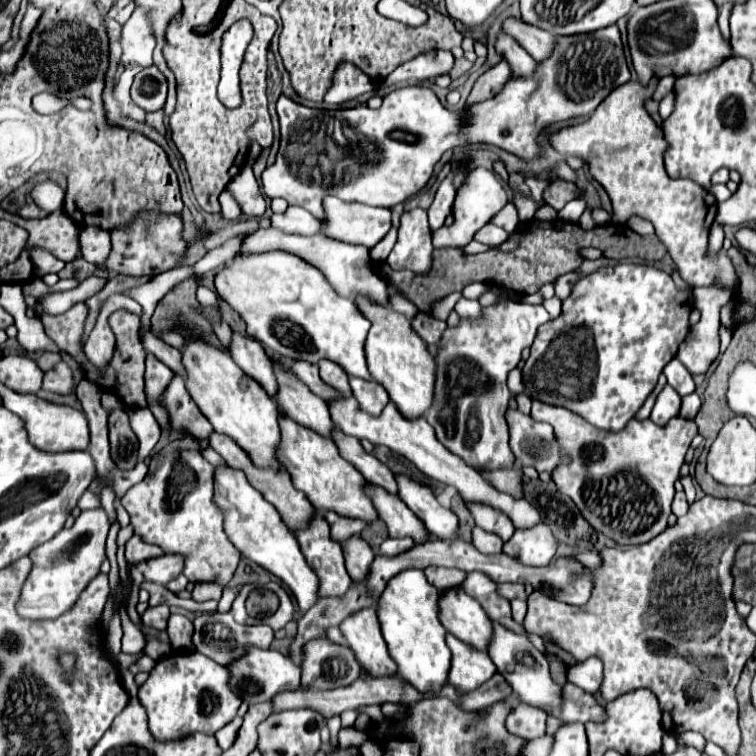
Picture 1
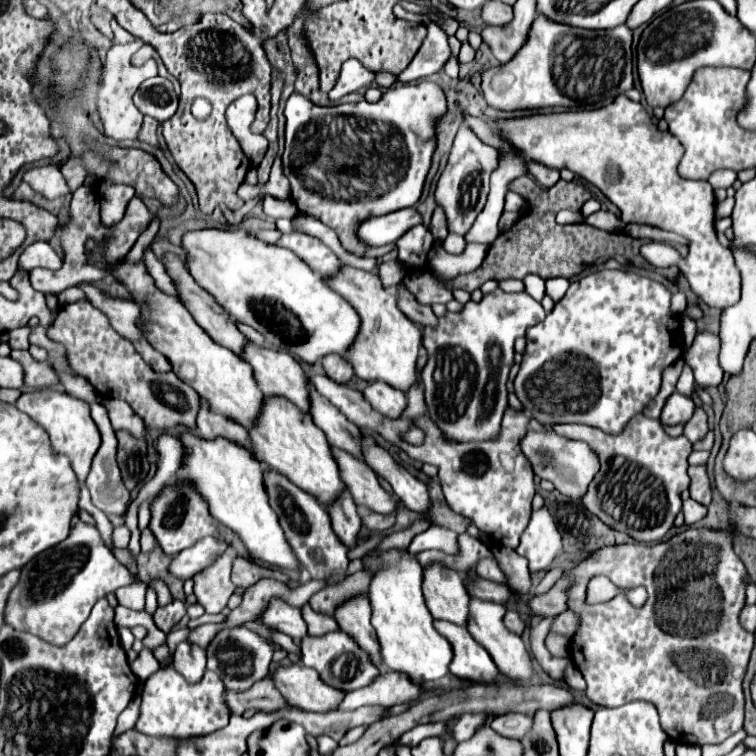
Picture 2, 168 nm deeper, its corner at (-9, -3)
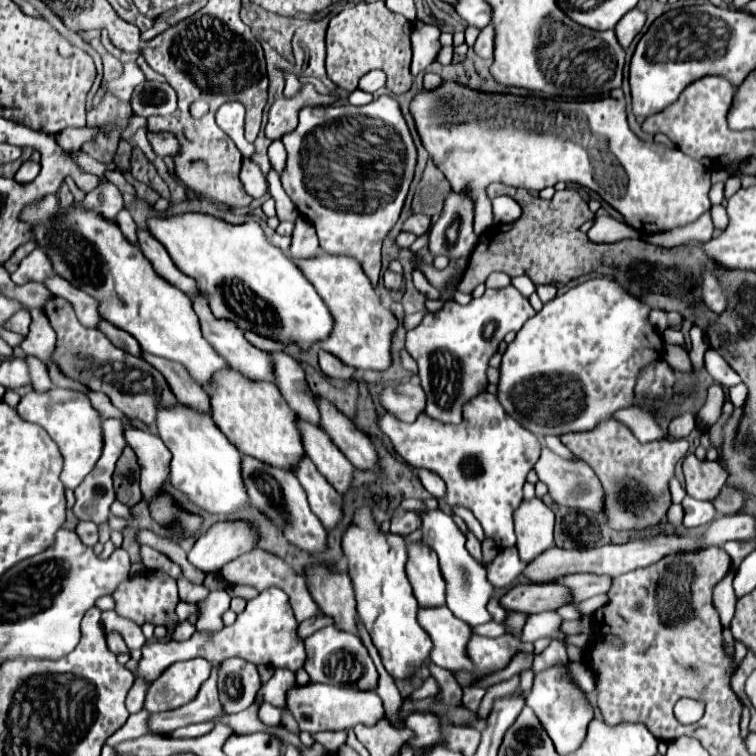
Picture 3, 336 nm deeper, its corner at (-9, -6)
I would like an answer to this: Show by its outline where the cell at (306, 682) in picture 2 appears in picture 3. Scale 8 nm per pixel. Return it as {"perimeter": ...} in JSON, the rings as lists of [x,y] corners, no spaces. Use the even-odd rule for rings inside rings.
{"perimeter":[[[296,685],[288,691],[288,709],[292,711],[294,719],[298,721],[300,731],[318,733],[318,731],[342,731],[352,729],[356,725],[376,725],[380,719],[384,719],[384,707],[382,699],[376,695],[376,691],[352,691],[344,687],[332,687],[332,685]]]}

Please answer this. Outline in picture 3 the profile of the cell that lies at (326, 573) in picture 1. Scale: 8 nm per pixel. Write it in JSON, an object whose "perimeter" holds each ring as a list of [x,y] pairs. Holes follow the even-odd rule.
{"perimeter":[[[242,455],[242,479],[246,493],[250,497],[250,503],[266,513],[286,535],[286,539],[306,551],[324,551],[326,549],[326,529],[322,527],[320,519],[310,511],[308,499],[304,495],[304,489],[300,487],[298,479],[292,475],[292,471],[262,463],[256,457]]]}

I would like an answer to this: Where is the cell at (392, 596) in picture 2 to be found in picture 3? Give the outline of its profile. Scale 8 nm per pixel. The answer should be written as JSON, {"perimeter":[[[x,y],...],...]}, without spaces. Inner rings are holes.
{"perimeter":[[[356,509],[350,527],[342,535],[342,551],[348,559],[348,575],[354,585],[356,611],[378,649],[386,671],[394,679],[406,679],[430,659],[432,641],[416,619],[418,603],[408,583],[404,565],[406,541],[394,533],[382,533],[370,509]]]}

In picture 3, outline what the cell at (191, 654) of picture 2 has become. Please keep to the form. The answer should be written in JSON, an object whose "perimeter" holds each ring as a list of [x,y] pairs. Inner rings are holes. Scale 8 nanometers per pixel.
{"perimeter":[[[196,657],[172,663],[146,691],[144,709],[158,713],[182,707],[196,697],[200,685],[208,679],[212,663]]]}

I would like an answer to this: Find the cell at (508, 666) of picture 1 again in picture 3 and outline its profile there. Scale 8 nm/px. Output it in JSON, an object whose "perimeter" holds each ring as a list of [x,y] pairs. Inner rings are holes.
{"perimeter":[[[406,499],[406,501],[402,501],[402,509],[404,511],[414,511],[414,513],[422,515],[422,533],[424,533],[422,543],[428,543],[428,547],[432,547],[438,553],[440,571],[442,571],[442,577],[444,577],[444,583],[446,583],[446,607],[458,619],[466,621],[470,627],[488,623],[490,615],[486,611],[486,603],[494,595],[494,587],[488,583],[486,571],[482,569],[482,565],[476,559],[472,559],[472,555],[468,555],[468,551],[464,547],[466,537],[456,527],[456,523],[452,521],[452,517],[448,513],[440,511],[440,509],[428,511],[424,507],[424,503],[418,501],[418,499]]]}

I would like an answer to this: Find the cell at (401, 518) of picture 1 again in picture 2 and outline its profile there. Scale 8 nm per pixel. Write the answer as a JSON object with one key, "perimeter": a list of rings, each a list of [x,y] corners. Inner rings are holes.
{"perimeter":[[[332,448],[332,452],[336,452],[336,460],[340,464],[340,476],[344,476],[344,482],[348,484],[348,492],[352,494],[358,506],[364,504],[366,508],[378,514],[398,512],[398,504],[394,496],[378,484],[376,472],[366,462],[360,464],[360,460],[348,456],[348,452],[340,452],[338,448]]]}

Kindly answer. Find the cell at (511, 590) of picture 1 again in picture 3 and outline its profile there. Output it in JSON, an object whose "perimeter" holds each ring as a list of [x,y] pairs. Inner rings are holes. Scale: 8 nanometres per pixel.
{"perimeter":[[[576,573],[576,575],[568,575],[564,577],[562,585],[570,587],[572,593],[574,593],[574,599],[576,603],[584,601],[584,599],[590,599],[594,595],[600,595],[600,593],[606,593],[612,585],[612,577],[610,575],[594,575],[594,573]]]}

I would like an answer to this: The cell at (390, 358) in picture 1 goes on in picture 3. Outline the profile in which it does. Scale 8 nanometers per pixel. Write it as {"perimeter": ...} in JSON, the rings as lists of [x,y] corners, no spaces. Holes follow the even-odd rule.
{"perimeter":[[[318,253],[308,259],[294,259],[294,263],[314,285],[334,319],[332,333],[328,339],[318,341],[318,347],[362,371],[384,371],[390,367],[390,337],[396,331],[398,321],[386,307],[382,307],[380,297],[372,289],[360,263],[354,257],[336,257],[328,253]]]}

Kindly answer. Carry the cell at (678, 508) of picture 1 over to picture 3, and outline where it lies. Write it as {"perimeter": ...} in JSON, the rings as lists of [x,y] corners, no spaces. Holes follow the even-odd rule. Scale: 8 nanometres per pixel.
{"perimeter":[[[684,497],[682,507],[684,507],[684,527],[702,527],[716,517],[716,511],[708,501],[696,501],[692,497]]]}

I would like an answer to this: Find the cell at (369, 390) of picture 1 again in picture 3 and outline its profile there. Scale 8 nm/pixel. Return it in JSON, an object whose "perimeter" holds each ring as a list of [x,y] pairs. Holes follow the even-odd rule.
{"perimeter":[[[414,383],[386,387],[380,393],[380,401],[388,409],[388,413],[396,415],[400,421],[406,423],[416,421],[416,417],[426,409],[426,393],[420,385]]]}

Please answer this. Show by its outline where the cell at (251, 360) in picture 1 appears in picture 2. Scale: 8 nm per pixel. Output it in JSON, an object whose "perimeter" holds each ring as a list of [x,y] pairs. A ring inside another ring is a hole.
{"perimeter":[[[166,254],[164,266],[166,266],[166,272],[172,276],[172,280],[174,280],[176,288],[178,288],[178,292],[180,292],[182,304],[184,304],[186,308],[190,308],[192,316],[194,316],[194,318],[198,320],[198,324],[208,332],[208,336],[210,336],[214,342],[218,342],[220,346],[224,346],[224,348],[232,350],[234,354],[242,356],[242,354],[244,354],[244,348],[246,348],[246,344],[248,344],[248,338],[236,328],[236,320],[234,320],[220,304],[216,304],[216,300],[214,300],[204,288],[200,288],[200,286],[194,282],[194,278],[190,276],[188,268],[186,268],[174,254]]]}

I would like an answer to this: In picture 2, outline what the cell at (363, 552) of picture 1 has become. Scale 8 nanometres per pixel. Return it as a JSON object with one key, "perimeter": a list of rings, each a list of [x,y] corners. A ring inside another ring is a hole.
{"perimeter":[[[340,496],[340,500],[336,500],[336,504],[332,504],[332,508],[326,510],[332,516],[332,528],[338,532],[338,538],[344,542],[346,548],[352,550],[356,546],[358,532],[362,526],[352,496]]]}

